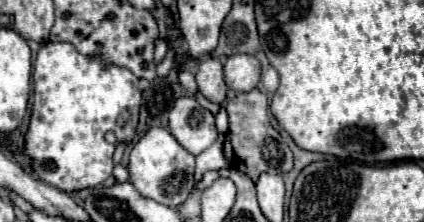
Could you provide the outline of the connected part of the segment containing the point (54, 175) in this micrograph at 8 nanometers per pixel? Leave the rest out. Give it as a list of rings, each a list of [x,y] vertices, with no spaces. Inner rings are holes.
[[[45,42],[35,60],[35,74],[33,74],[33,114],[31,124],[25,134],[25,152],[33,160],[33,172],[43,182],[65,190],[81,190],[93,188],[107,180],[113,174],[113,152],[115,146],[105,140],[107,132],[113,132],[119,140],[131,140],[135,136],[137,126],[137,112],[141,102],[141,92],[137,88],[139,78],[131,74],[123,66],[111,66],[111,62],[103,62],[99,54],[85,56],[75,50],[69,42]],[[123,110],[129,110],[133,118],[119,126],[117,118]]]

